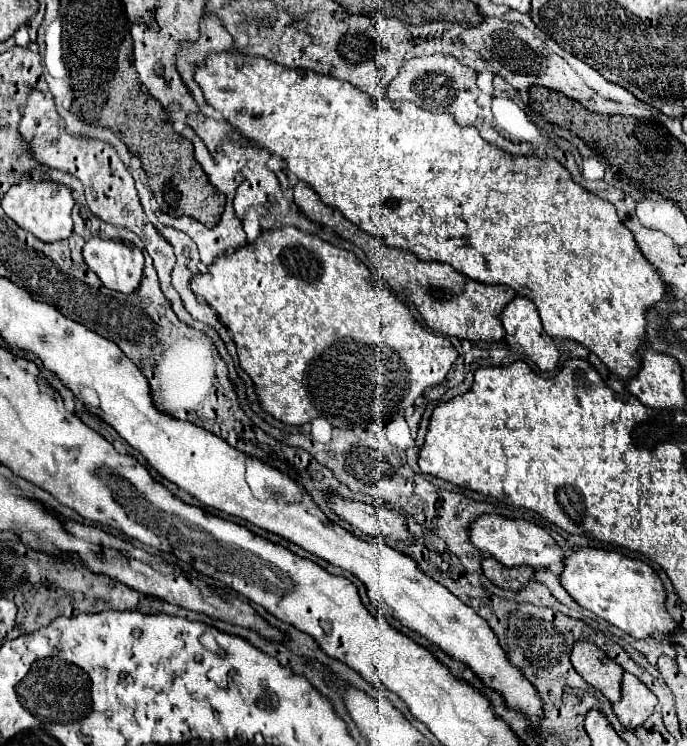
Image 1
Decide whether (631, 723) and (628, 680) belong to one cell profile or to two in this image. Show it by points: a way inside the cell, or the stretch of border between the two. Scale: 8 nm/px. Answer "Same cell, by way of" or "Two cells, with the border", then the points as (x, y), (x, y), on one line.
Same cell, by way of (635, 720)

